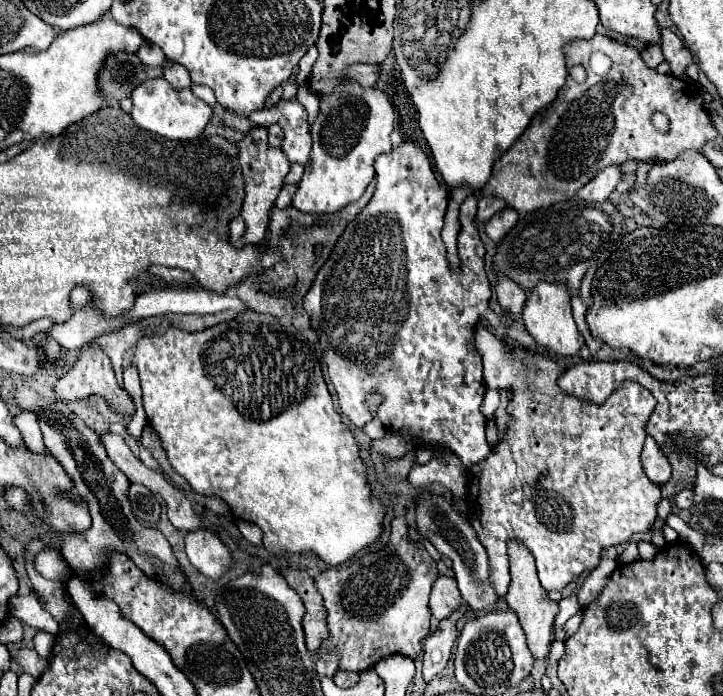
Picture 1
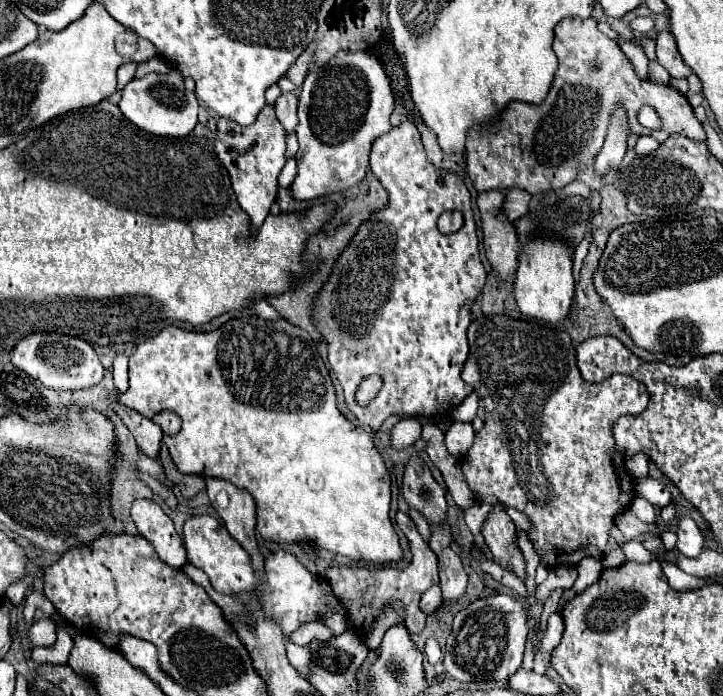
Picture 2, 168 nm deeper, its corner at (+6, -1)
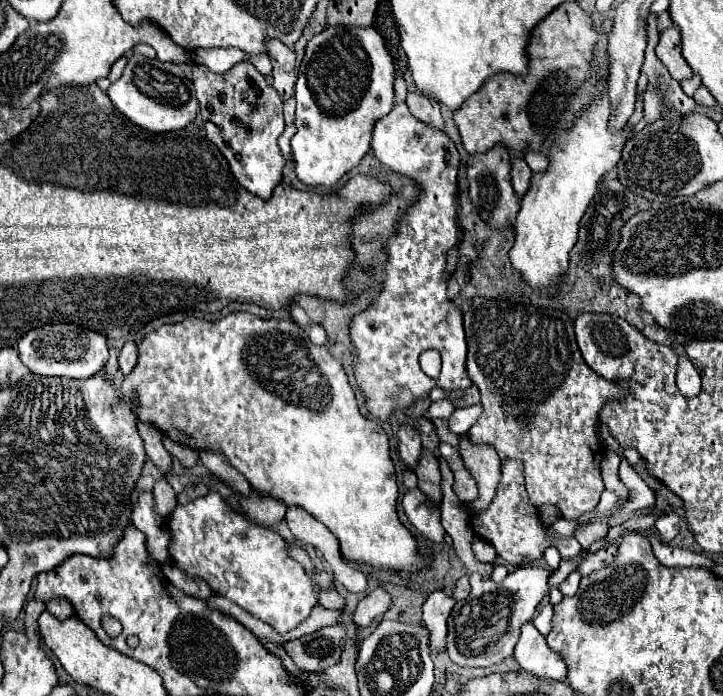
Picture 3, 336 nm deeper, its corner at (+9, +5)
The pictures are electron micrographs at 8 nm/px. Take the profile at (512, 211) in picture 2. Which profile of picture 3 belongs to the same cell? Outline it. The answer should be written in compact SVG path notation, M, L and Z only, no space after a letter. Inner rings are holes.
M521 157L513 159L511 185L513 185L513 191L515 191L515 195L517 195L519 199L527 193L529 181L531 181L531 169L529 169L529 165L525 163L525 159L521 159Z

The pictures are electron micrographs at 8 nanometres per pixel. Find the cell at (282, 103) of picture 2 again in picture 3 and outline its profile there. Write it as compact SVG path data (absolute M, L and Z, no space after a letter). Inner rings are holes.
M267 41L267 51L273 61L273 87L281 95L283 101L291 99L295 95L295 53L285 47L281 41Z

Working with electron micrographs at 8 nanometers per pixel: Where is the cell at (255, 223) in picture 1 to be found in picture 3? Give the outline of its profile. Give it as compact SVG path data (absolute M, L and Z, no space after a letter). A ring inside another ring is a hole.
M247 61L237 63L223 75L217 75L203 65L195 65L193 85L201 105L207 139L223 153L239 185L263 201L269 199L273 189L281 183L281 169L285 165L277 145L277 139L285 129L279 93L267 85L265 77L253 65L247 65Z

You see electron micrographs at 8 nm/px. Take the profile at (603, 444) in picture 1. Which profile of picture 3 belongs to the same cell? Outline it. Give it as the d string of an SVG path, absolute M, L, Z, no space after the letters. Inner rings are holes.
M475 297L471 301L471 307L465 311L463 315L465 319L465 337L467 337L467 375L471 377L471 381L477 385L477 389L481 391L481 407L483 413L479 415L477 423L469 429L467 437L473 445L491 445L499 459L519 459L523 461L525 467L525 489L529 495L529 501L535 507L541 505L555 505L561 511L563 519L577 519L581 517L585 511L593 511L595 505L599 503L599 497L605 489L603 485L603 477L601 477L601 461L603 461L603 453L605 447L597 437L597 421L599 421L599 413L605 407L605 403L615 401L615 399L625 399L629 395L629 389L623 387L619 381L607 381L603 377L599 377L595 371L591 371L587 367L587 363L581 357L581 351L577 347L575 341L575 333L573 333L573 323L567 317L567 313L563 311L555 311L555 309L543 309L543 307L533 307L533 305L521 305L521 303L513 303L507 299L485 299L485 297Z

